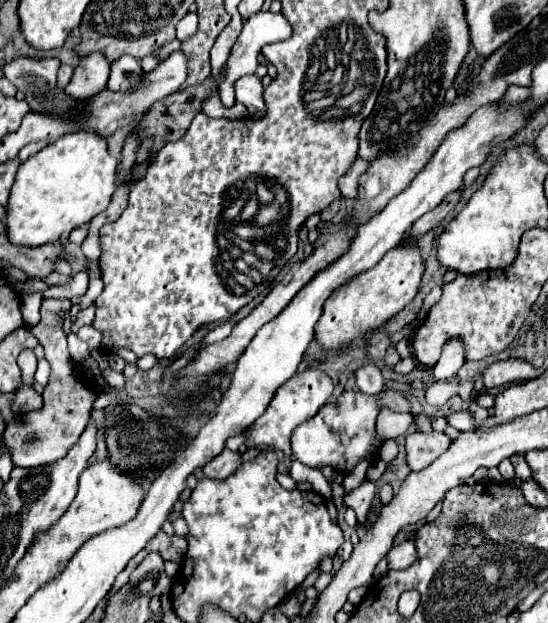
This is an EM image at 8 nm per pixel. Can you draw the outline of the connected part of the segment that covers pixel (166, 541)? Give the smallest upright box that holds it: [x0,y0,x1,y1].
[110,532,188,594]

